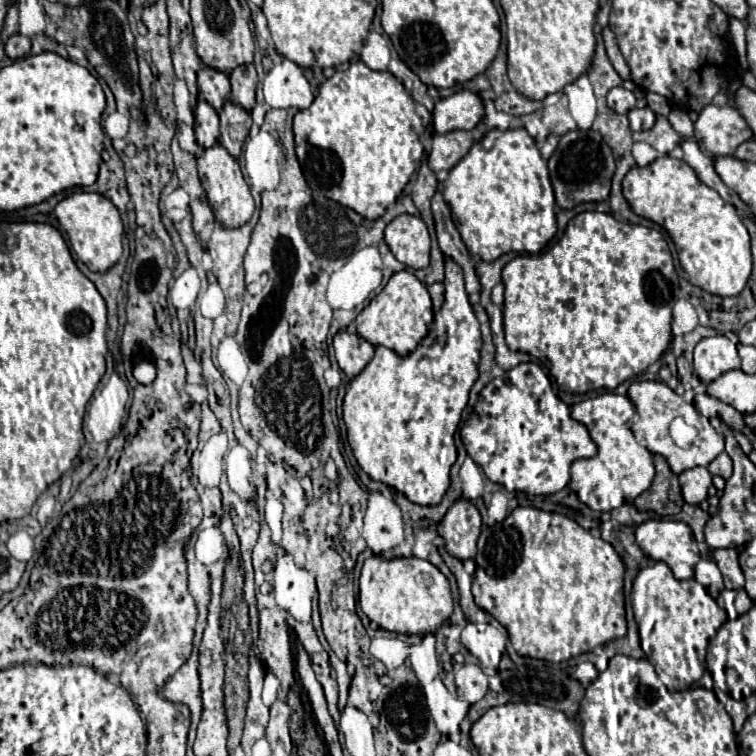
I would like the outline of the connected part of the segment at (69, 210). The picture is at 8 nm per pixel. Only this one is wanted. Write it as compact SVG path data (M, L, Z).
M73 192L55 206L55 216L61 228L67 232L71 248L75 250L77 258L91 272L107 272L121 258L123 222L119 210L105 196L91 194L91 192Z

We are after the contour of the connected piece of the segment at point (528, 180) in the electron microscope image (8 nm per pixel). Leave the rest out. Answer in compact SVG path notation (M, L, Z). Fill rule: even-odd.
M489 130L485 140L479 140L471 150L449 170L443 182L443 198L453 212L453 220L461 232L461 238L469 254L479 256L483 262L493 262L507 252L537 254L557 232L555 220L555 196L549 182L547 162L541 158L535 140L523 130Z

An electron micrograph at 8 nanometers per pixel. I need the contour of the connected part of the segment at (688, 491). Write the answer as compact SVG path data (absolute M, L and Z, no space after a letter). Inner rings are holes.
M695 466L679 474L681 494L687 504L699 504L707 498L707 490L711 486L711 474L705 466Z

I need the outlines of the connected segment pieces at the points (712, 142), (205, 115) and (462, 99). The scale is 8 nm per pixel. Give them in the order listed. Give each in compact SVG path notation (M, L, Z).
M705 106L695 120L697 144L713 156L731 156L735 148L751 140L753 132L735 106Z
M199 100L195 108L195 136L197 144L203 148L211 148L219 140L219 116L205 100Z
M471 90L455 92L439 100L433 108L433 134L445 134L451 130L473 130L481 120L483 104Z

